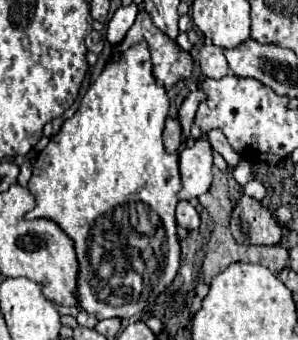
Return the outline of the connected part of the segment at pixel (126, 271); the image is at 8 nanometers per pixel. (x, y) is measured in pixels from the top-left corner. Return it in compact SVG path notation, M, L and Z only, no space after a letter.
M138 43L138 45L130 47L120 57L120 61L110 61L106 65L106 69L100 73L100 77L94 81L94 85L82 97L82 105L78 107L74 117L64 121L60 131L40 151L40 155L34 163L32 177L28 181L28 191L34 195L36 207L32 211L28 211L24 217L26 219L38 219L38 217L50 219L74 241L74 249L76 249L76 257L78 257L78 309L94 315L98 321L110 319L110 317L130 319L136 313L144 311L144 307L152 305L156 301L156 297L172 283L172 279L176 277L178 267L180 267L180 245L178 245L178 235L176 235L174 209L178 203L176 193L182 189L182 181L180 181L180 171L178 171L178 153L166 153L164 145L162 145L162 129L164 129L166 115L168 115L166 89L160 87L152 75L152 63L150 63L150 53L146 49L146 43Z

